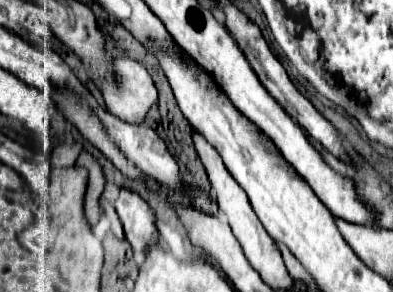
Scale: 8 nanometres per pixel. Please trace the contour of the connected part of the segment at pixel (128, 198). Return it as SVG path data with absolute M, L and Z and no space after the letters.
M119 188L119 196L115 198L113 206L133 250L145 252L147 242L155 238L155 216L147 202L141 196L135 196L131 190Z

